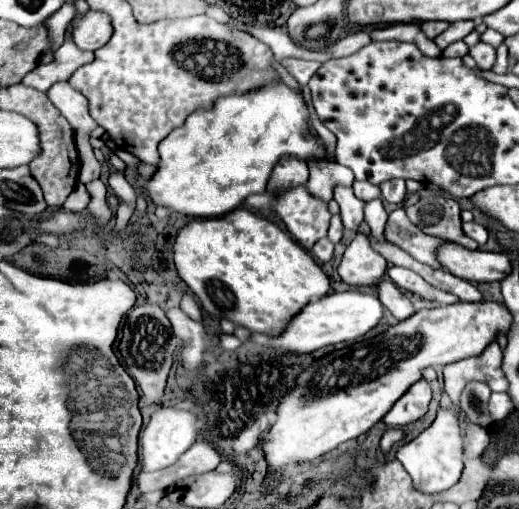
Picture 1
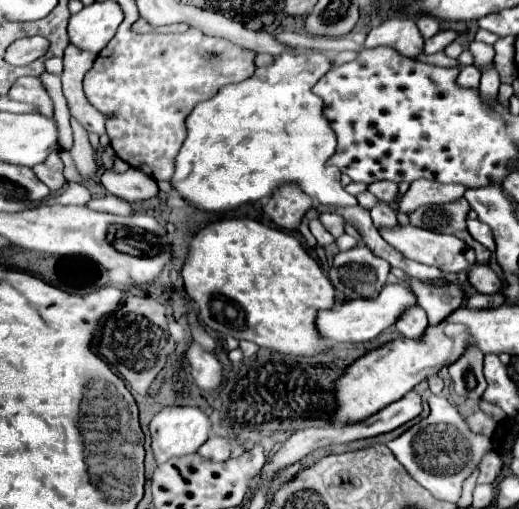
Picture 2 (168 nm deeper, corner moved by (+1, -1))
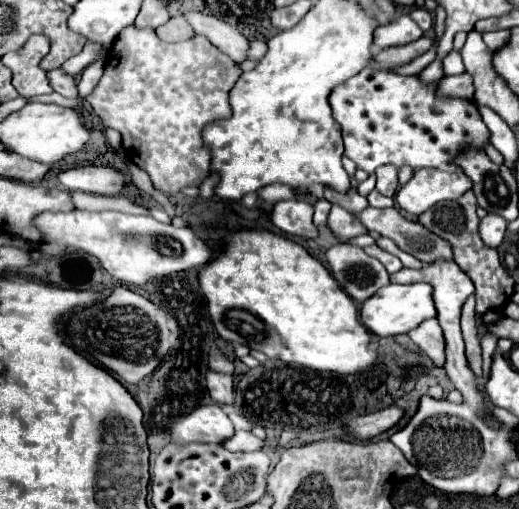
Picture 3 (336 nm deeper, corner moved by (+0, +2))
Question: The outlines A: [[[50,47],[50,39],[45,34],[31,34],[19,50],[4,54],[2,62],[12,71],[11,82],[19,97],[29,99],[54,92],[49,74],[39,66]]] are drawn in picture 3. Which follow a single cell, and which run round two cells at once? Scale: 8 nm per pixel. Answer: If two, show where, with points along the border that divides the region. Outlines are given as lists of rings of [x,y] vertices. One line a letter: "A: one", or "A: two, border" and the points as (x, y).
A: one

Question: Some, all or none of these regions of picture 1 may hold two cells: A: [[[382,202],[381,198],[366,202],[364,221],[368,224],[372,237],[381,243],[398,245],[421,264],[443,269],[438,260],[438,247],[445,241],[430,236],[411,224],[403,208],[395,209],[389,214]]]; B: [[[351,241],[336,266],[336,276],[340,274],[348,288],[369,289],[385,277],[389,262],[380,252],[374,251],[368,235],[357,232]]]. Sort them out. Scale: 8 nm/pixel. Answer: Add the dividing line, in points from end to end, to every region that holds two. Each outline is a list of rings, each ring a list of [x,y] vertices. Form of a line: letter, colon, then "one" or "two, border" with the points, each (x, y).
A: two, border (389, 214), (382, 229), (382, 234), (387, 241)
B: one

